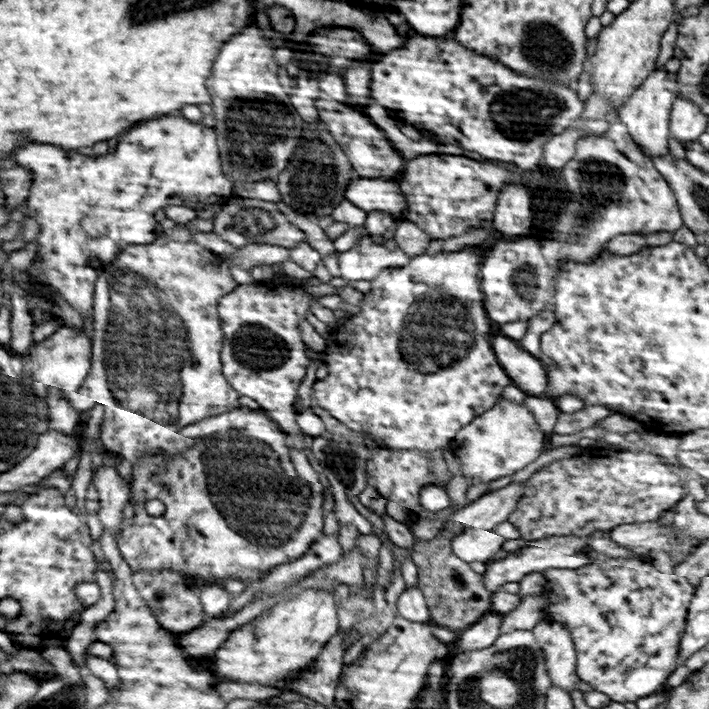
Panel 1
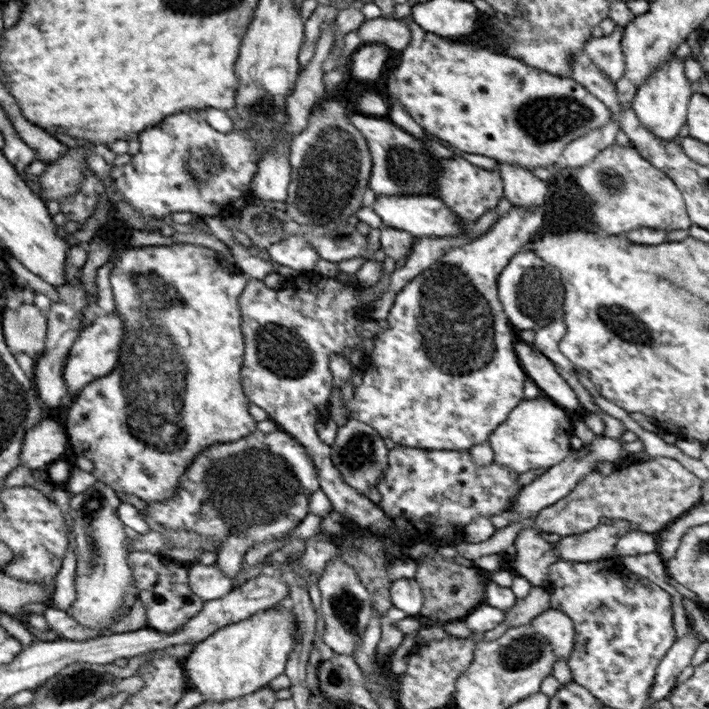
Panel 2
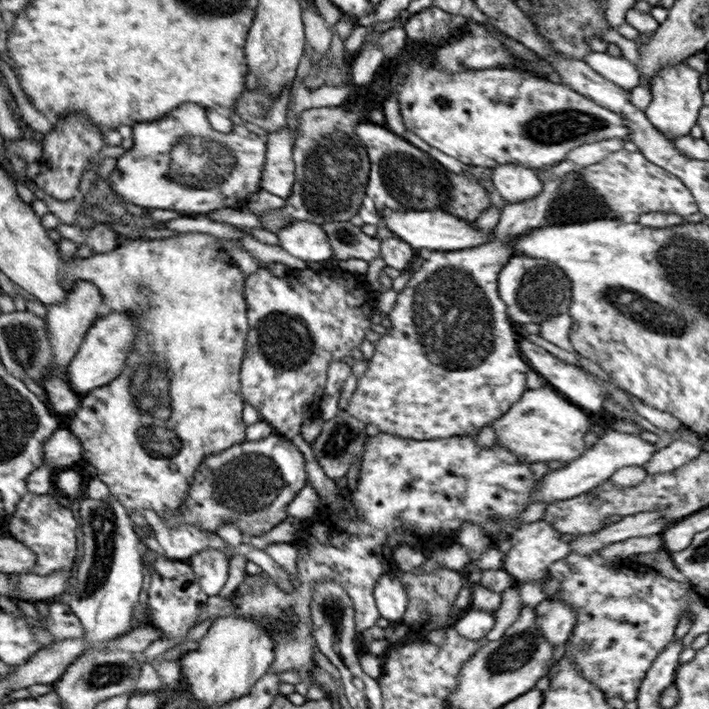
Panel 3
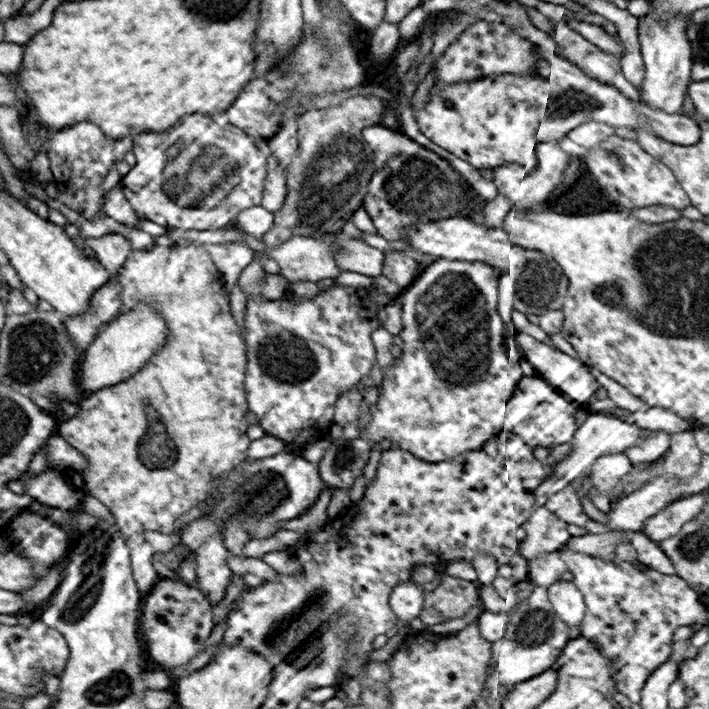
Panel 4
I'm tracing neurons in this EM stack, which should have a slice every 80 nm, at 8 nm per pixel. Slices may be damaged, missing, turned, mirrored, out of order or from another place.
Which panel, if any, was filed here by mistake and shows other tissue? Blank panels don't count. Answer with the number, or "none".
none

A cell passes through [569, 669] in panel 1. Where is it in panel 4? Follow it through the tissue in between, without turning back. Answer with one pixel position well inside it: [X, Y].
[569, 604]

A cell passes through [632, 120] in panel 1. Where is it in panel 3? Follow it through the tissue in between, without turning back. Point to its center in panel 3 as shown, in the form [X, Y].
[676, 95]

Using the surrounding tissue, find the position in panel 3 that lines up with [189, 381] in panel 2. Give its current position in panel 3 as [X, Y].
[187, 383]

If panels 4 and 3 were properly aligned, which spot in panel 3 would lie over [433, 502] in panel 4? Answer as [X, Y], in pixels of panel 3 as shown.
[421, 483]

